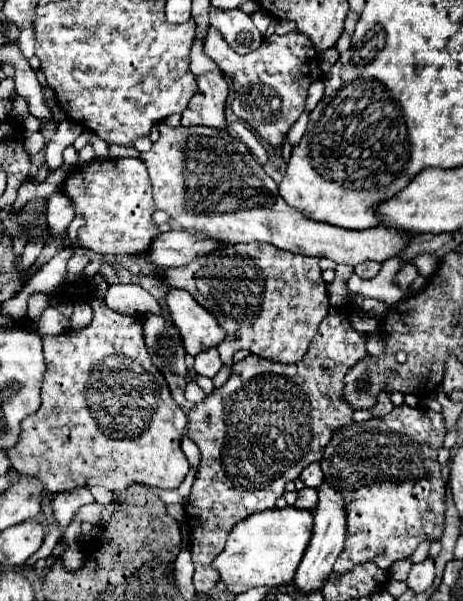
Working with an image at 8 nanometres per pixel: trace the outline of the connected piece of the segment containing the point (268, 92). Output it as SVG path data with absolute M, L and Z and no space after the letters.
M211 26L203 36L203 52L213 58L221 72L231 80L235 92L233 112L273 146L279 146L283 142L291 124L303 114L311 80L319 80L323 76L319 70L317 50L313 48L311 40L299 32L291 32L285 36L273 34L265 38L257 50L239 56L225 42L221 32Z

